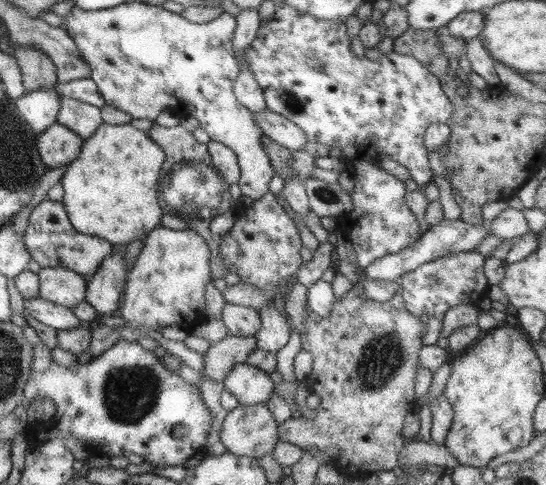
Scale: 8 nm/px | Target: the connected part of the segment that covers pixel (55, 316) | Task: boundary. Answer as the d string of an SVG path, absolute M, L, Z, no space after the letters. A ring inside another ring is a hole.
M40 297L24 299L23 303L32 318L36 318L38 322L56 330L78 328L85 325L67 306L60 306Z

